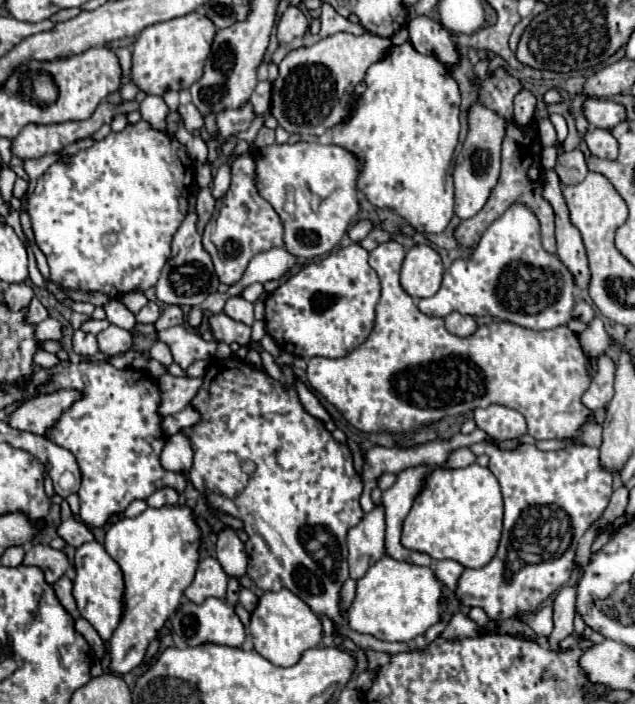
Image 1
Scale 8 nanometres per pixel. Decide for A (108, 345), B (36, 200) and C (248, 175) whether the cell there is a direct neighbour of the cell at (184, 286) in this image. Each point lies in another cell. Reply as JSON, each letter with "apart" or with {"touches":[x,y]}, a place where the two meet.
{"A":"apart","B":{"touches":[170,248]},"C":{"touches":[211,257]}}

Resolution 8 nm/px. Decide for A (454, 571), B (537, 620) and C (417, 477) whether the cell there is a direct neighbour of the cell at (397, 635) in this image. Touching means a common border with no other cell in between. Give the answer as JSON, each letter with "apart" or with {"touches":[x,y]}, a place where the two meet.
{"A":{"touches":[437,575]},"B":"apart","C":{"touches":[407,561]}}

